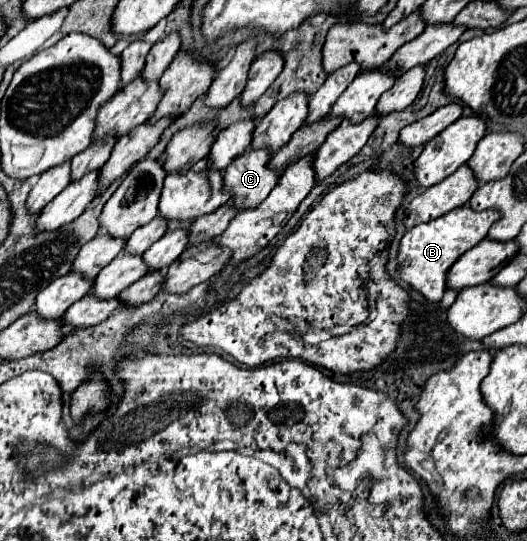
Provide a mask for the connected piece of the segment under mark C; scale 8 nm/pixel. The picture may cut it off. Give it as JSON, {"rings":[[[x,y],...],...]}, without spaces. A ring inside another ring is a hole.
{"rings":[[[248,147],[224,171],[224,189],[232,191],[232,201],[240,211],[256,207],[278,183],[280,173],[268,167],[270,159],[270,149]]]}

